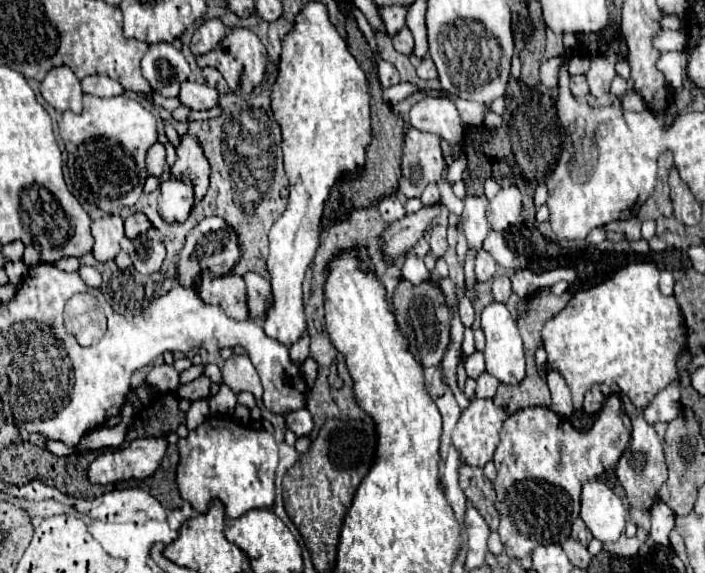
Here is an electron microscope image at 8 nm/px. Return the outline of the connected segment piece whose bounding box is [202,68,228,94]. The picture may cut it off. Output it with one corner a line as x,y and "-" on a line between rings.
204,68
202,70
202,76
204,76
204,80
210,84
210,86
214,86
214,88
218,88
220,92
228,92
228,84
226,84
226,80
222,78
222,74
216,70
216,68

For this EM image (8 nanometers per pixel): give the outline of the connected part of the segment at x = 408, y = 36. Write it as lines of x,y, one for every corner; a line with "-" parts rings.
404,26
404,28
392,38
392,44
394,44
394,48
396,48
400,54
412,54
412,48
414,48
412,32

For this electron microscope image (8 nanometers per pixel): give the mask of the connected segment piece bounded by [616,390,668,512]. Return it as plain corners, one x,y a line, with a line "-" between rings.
618,390
618,396
620,396
620,400
622,400
622,406
624,406
626,416
628,416
630,422
632,422
632,440
630,440
628,450
624,452
624,456
620,456
620,460
618,460
618,464
616,464
616,476
618,476
618,480
620,480
622,488
624,488
624,494
626,494
628,504
630,504
632,508
638,508
638,510
648,512
650,506
652,506
654,500
656,500
658,488
660,488
660,486
666,482
666,478
668,478
666,462
664,462
664,446
662,446
662,440
658,438
654,426
650,426
650,424
644,420
642,412
632,406
632,402
628,400
628,396
622,394
620,390

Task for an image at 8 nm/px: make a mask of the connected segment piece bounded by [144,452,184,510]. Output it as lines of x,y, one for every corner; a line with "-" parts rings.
168,452
160,462
160,468
156,468
156,472
144,480
144,486
152,492
152,496
172,510
184,506
184,500
176,488
176,460
176,452

